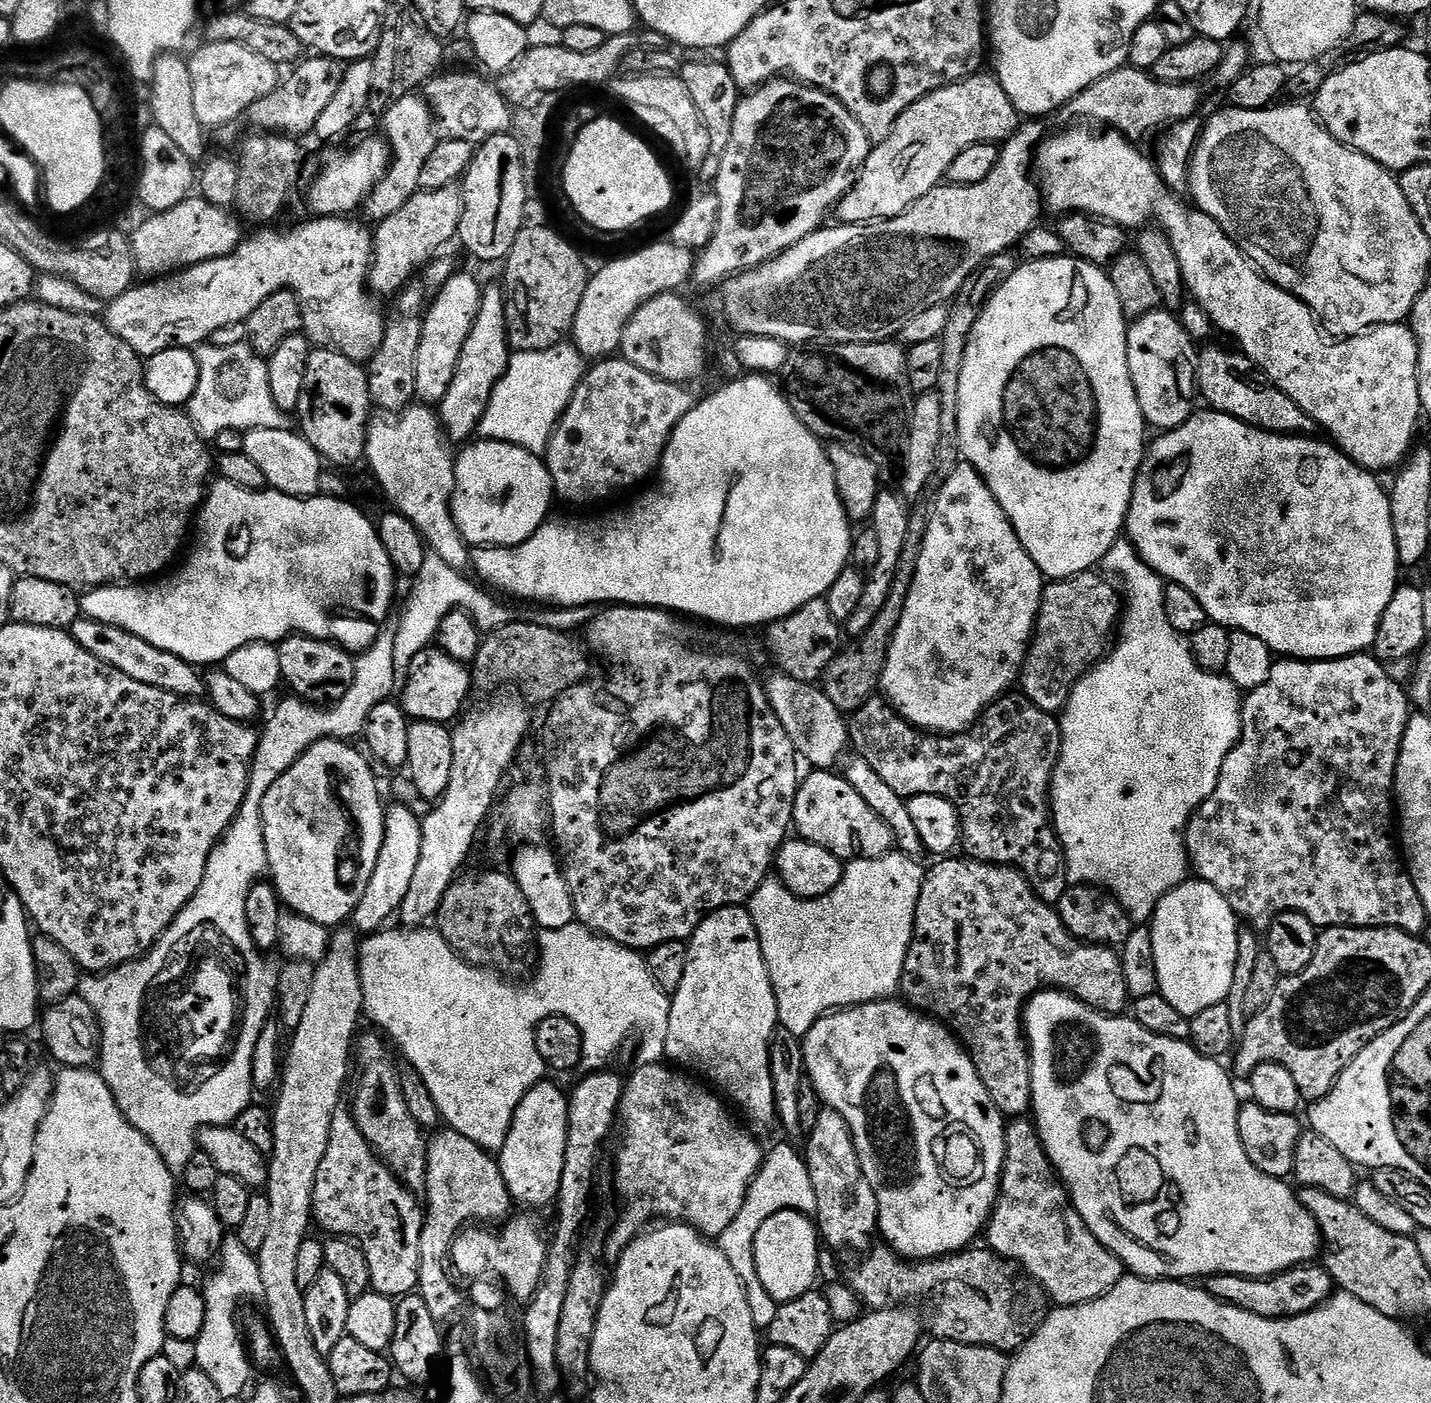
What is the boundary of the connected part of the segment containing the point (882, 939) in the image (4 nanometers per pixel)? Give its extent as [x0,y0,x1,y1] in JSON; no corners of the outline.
[746,850,925,1038]

